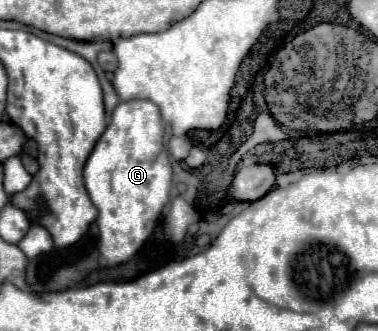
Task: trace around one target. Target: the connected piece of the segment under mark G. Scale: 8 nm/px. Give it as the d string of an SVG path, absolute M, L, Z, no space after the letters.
M128 100L116 106L108 128L84 166L84 186L98 208L100 254L108 266L128 262L152 234L172 186L172 166L164 148L164 124L156 104Z

